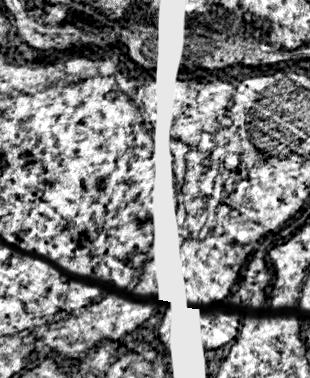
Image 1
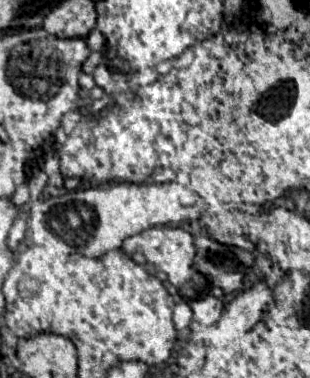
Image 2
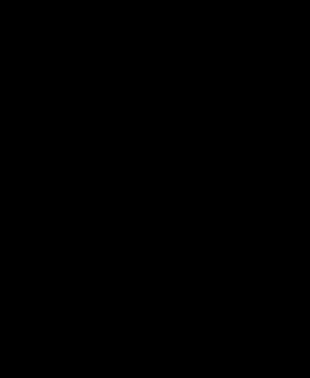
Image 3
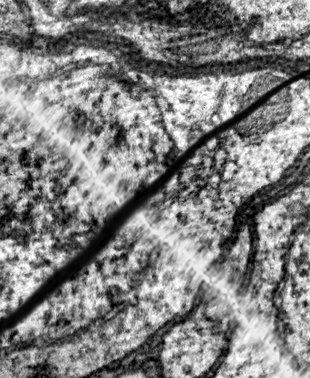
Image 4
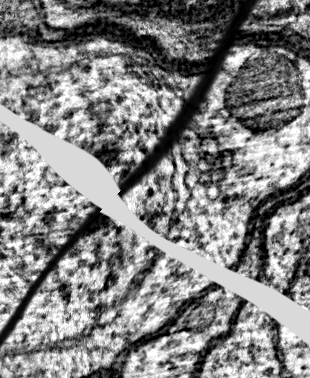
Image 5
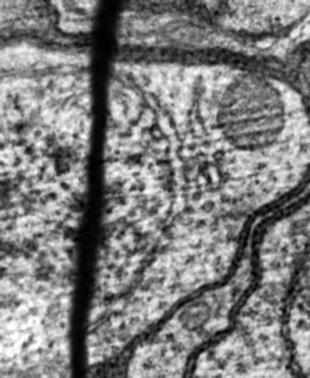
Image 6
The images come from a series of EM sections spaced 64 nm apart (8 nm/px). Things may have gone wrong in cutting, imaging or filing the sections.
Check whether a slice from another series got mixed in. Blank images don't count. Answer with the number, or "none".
2

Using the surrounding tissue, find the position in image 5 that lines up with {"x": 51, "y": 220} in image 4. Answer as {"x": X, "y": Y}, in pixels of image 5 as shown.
{"x": 33, "y": 218}

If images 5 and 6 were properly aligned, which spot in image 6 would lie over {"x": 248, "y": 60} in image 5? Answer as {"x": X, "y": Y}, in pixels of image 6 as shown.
{"x": 234, "y": 79}

